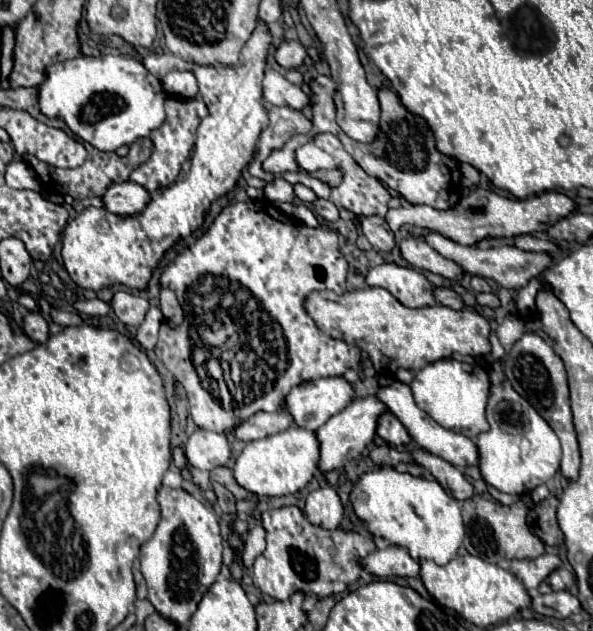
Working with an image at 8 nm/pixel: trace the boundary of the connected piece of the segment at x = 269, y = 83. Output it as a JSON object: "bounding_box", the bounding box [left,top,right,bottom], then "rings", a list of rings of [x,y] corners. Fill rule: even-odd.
{"bounding_box":[262,68,310,110],"rings":[[[272,68],[264,72],[262,90],[264,90],[264,100],[274,106],[290,106],[302,110],[310,102],[310,98],[302,92],[300,86],[290,84],[282,74],[278,74]]]}

